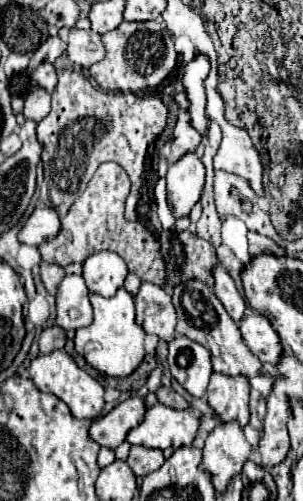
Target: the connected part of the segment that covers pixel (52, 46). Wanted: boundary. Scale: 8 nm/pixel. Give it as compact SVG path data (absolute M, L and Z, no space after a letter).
M49 36L49 38L35 50L35 54L31 56L29 68L35 70L41 62L51 62L51 64L53 64L53 62L63 54L63 50L65 50L65 42L61 42L61 38L57 38L57 36Z

